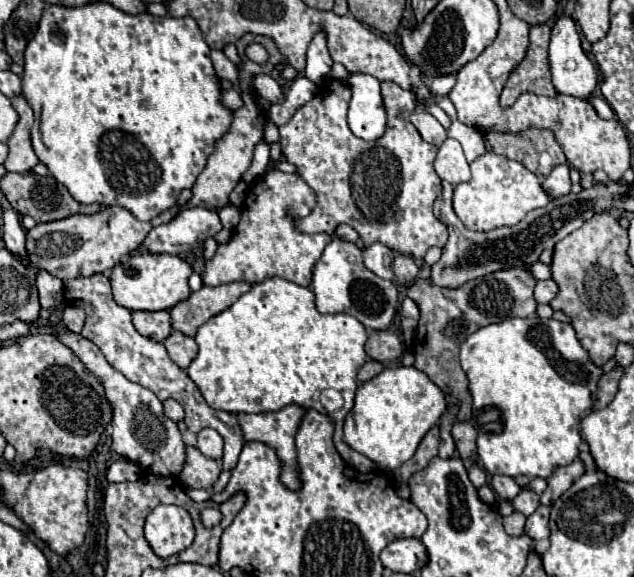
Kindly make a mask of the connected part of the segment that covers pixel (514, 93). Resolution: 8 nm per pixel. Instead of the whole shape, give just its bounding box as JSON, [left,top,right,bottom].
[500,25,556,107]

